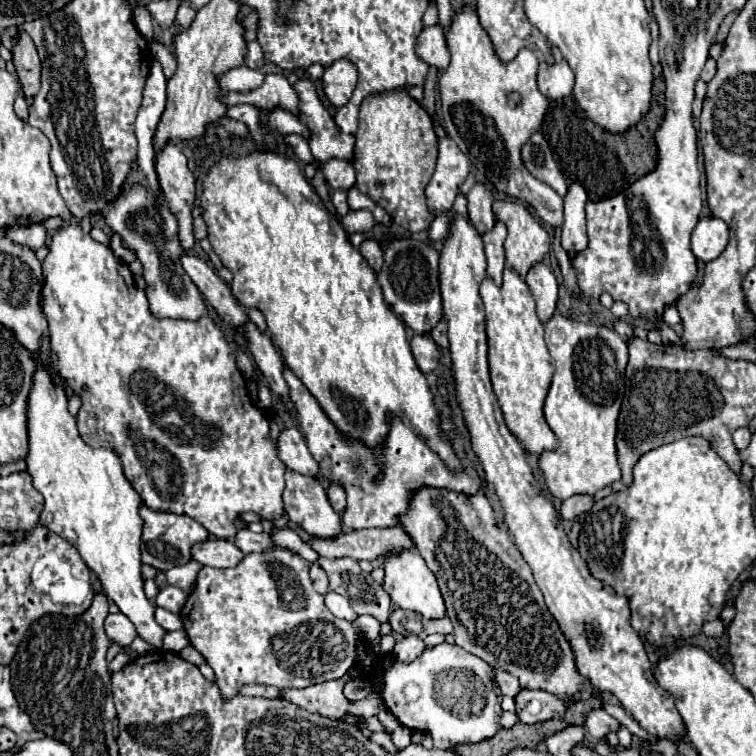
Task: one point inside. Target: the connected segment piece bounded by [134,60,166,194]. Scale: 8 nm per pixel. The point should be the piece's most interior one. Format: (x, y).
(154, 102)

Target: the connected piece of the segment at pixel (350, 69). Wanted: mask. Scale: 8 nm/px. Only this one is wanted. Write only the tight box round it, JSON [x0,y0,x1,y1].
[320,60,356,108]

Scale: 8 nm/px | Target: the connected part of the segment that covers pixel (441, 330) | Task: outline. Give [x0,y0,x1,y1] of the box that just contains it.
[430,318,450,350]

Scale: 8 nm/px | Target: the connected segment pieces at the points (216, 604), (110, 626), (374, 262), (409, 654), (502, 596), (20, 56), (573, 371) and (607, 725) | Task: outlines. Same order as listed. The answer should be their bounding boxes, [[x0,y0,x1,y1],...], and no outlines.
[[180,548,356,700],[104,612,138,658],[360,240,382,274],[394,636,426,662],[400,488,584,700],[10,32,40,104],[538,312,626,500],[584,708,620,738]]

